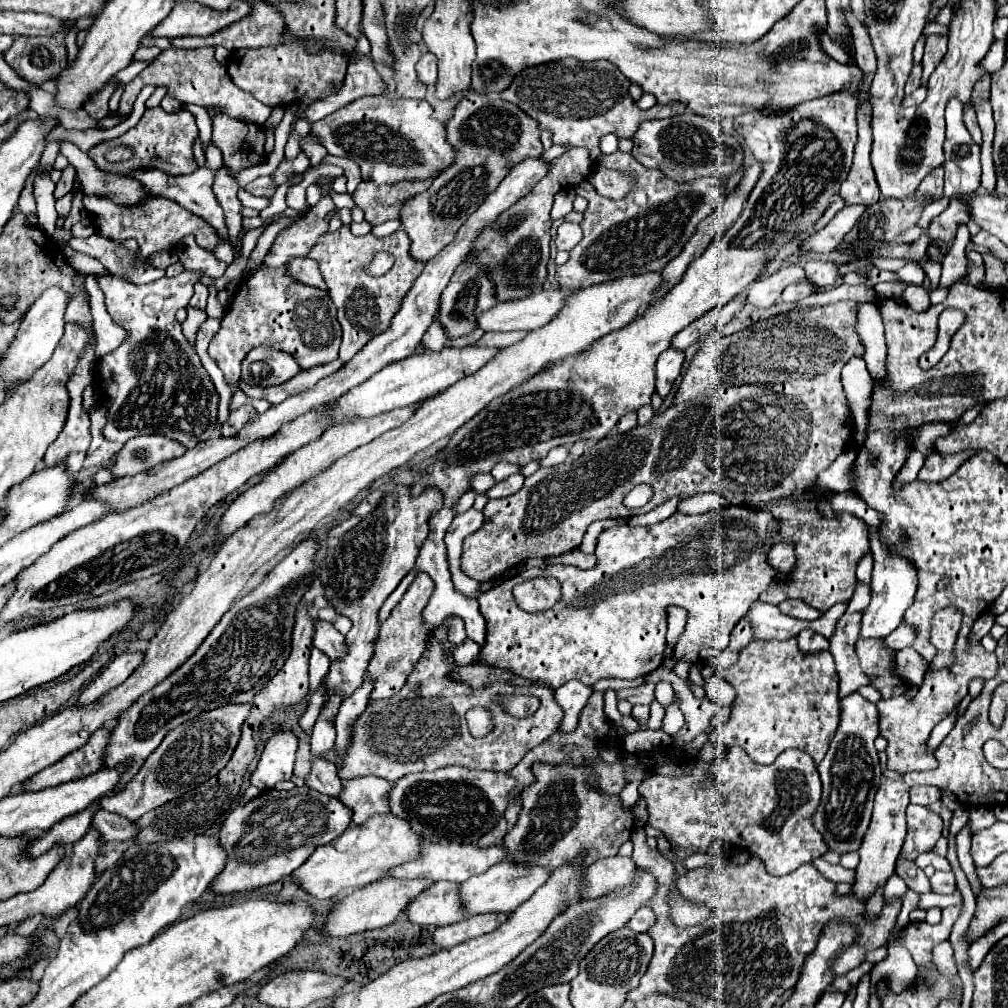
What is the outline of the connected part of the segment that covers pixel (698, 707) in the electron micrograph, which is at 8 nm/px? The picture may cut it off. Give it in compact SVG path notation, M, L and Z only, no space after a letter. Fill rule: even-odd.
M658 667L656 671L650 673L648 679L652 683L654 681L668 681L672 685L672 689L674 689L674 695L680 699L680 711L686 717L686 725L672 737L674 745L688 745L698 733L708 731L710 719L716 713L716 703L712 703L710 699L694 697L690 687L670 669Z

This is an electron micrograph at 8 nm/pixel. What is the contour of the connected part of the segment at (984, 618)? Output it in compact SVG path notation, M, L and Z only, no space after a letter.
M986 613L980 616L972 627L972 633L970 633L970 643L978 643L981 639L989 633L991 628L995 624L995 615Z

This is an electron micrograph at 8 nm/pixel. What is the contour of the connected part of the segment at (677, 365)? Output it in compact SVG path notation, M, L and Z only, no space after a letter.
M668 347L656 363L656 391L660 397L666 397L672 389L672 383L682 373L684 365L684 351L678 351L674 347Z

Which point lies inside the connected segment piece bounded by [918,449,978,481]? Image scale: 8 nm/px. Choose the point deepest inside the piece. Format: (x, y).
(938, 467)

